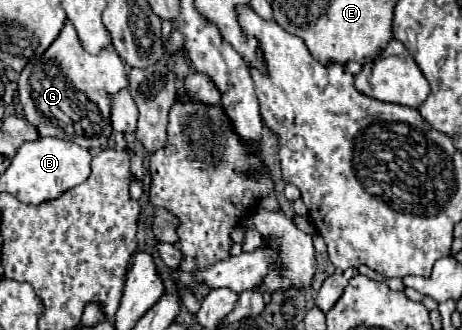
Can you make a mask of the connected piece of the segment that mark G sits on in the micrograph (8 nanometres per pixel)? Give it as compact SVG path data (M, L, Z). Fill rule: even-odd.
M67 20L59 38L45 50L45 54L23 68L17 84L23 116L39 136L71 140L87 150L101 150L113 136L111 100L113 94L127 88L127 72L113 46L97 56L89 54L73 24ZM61 118L67 118L67 124L63 124Z

